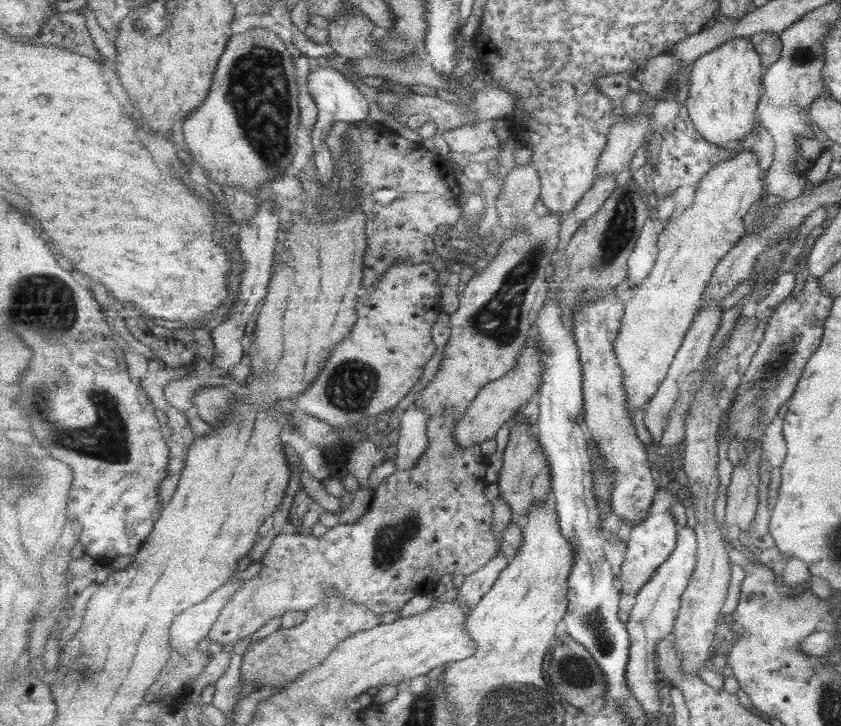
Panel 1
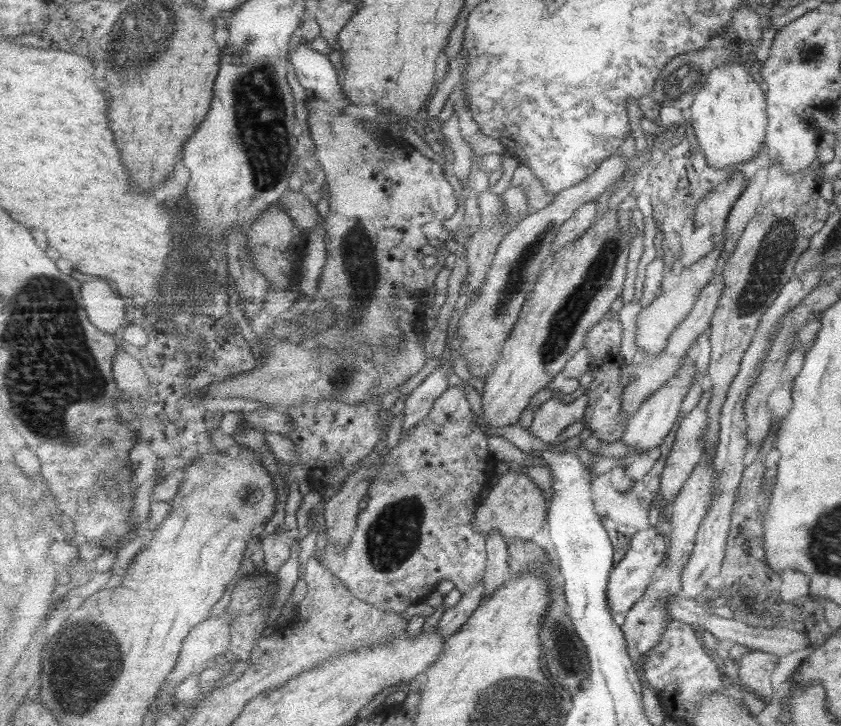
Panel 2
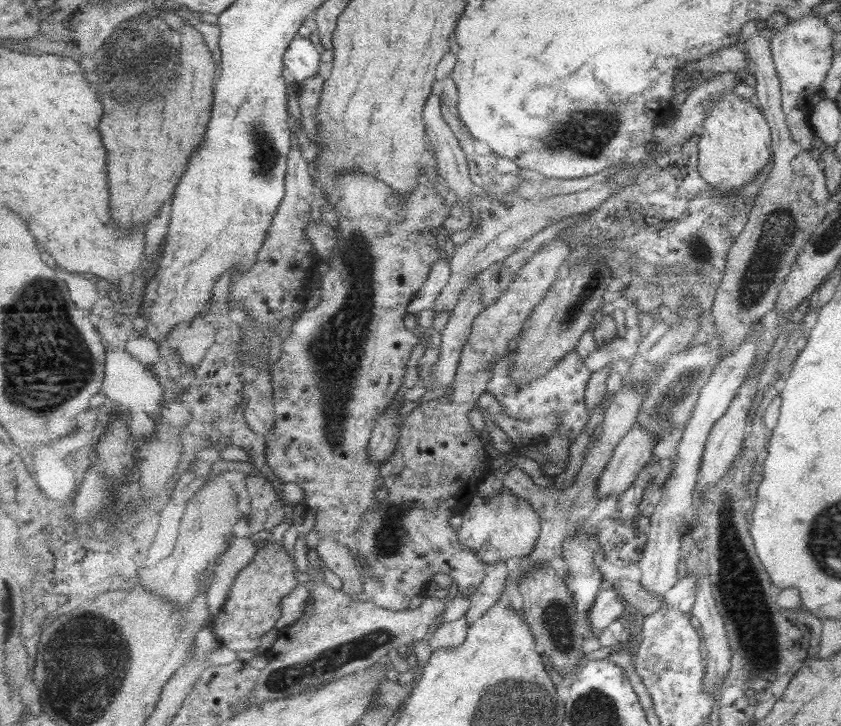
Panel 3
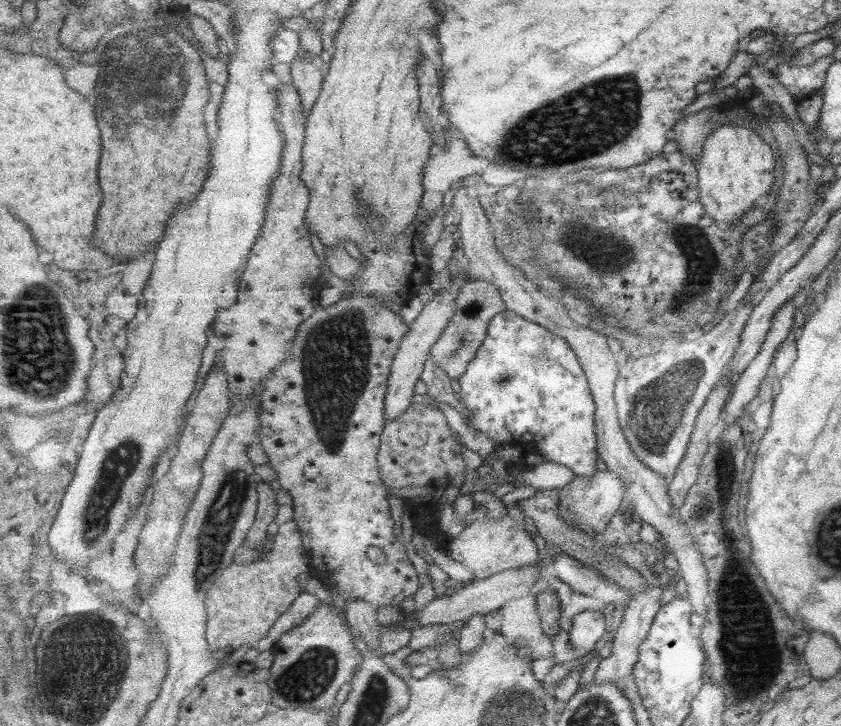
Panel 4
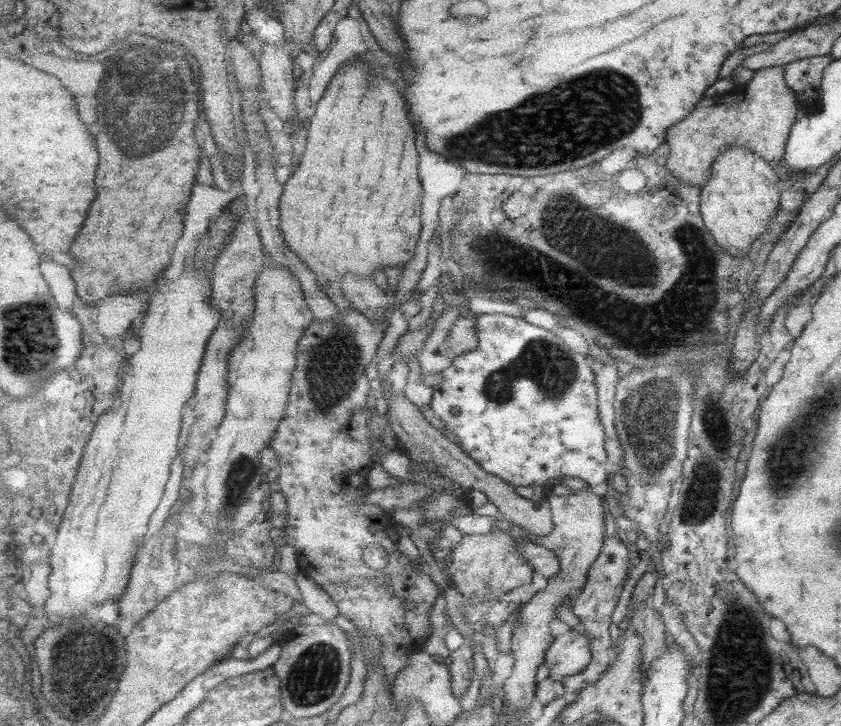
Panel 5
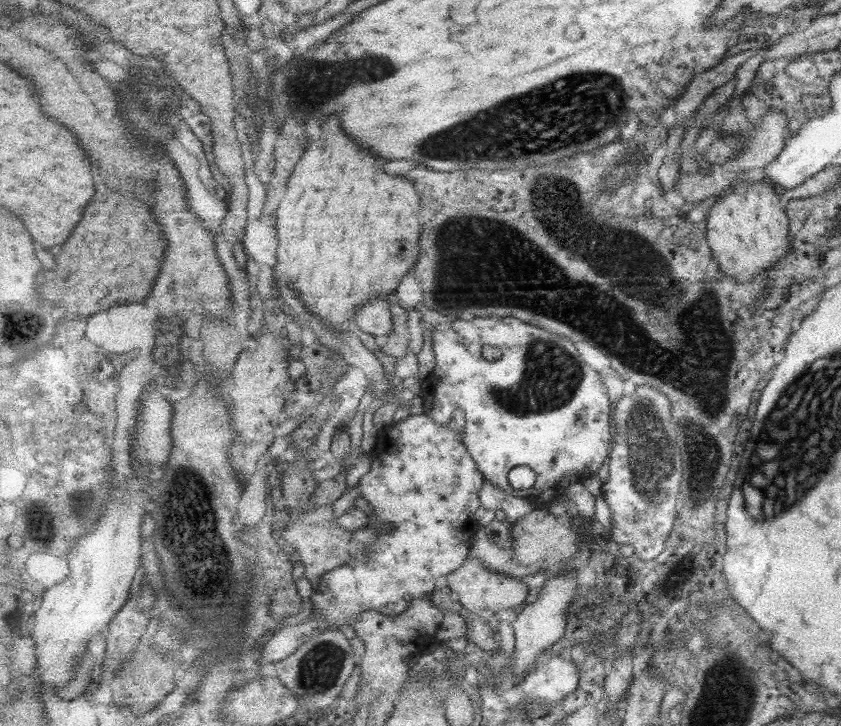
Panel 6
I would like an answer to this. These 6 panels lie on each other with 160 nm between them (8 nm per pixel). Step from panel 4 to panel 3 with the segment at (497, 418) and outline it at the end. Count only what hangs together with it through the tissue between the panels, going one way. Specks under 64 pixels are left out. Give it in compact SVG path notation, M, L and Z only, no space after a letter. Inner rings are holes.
M513 347L494 362L490 368L491 378L487 391L506 409L508 416L516 420L531 422L539 416L553 413L559 415L561 420L554 435L565 436L572 443L579 434L585 432L585 426L590 418L585 408L585 390L591 378L591 370L585 366L583 357L577 352L569 352L566 358L561 359L558 365L555 365L546 375L530 380L528 383L516 383L511 376L515 361Z

